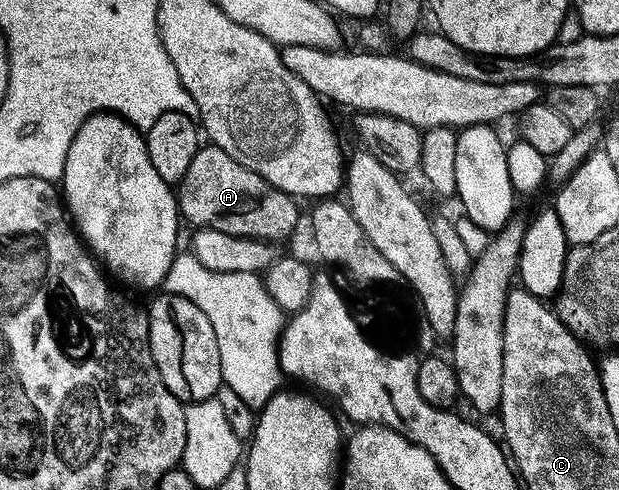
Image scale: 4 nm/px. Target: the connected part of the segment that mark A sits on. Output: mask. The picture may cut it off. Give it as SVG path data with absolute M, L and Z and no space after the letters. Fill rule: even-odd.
M213 145L199 146L192 165L188 165L188 173L176 184L176 198L179 216L194 229L219 230L274 245L277 239L288 238L298 223L295 196L276 189L260 173L252 173L252 169Z

